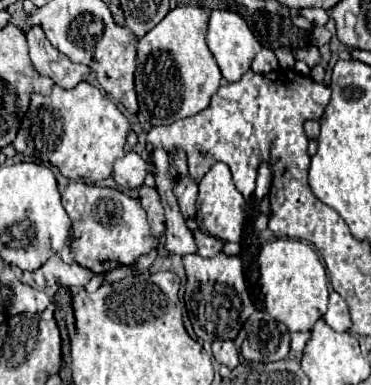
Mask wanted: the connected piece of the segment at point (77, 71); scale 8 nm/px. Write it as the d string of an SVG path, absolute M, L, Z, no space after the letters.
M33 27L27 33L29 43L29 55L33 61L33 67L45 75L51 77L59 87L73 89L81 81L87 81L89 67L71 63L63 53L59 53L45 37L45 33L39 27Z

